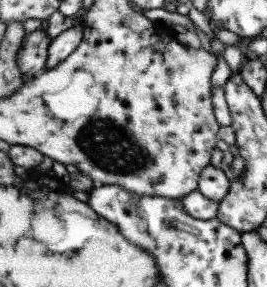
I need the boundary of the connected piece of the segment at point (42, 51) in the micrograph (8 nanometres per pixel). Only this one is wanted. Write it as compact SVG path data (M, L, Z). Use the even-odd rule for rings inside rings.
M43 28L35 29L26 35L18 50L18 65L23 74L33 77L39 70L46 69L51 41L49 32Z

